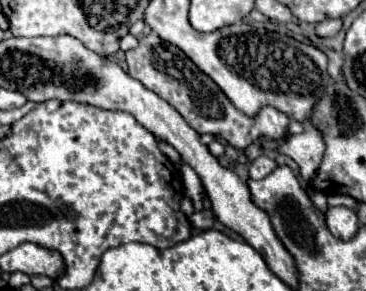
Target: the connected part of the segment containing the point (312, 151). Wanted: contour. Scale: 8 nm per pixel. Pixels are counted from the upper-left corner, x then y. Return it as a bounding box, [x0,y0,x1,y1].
[279,124,325,182]

